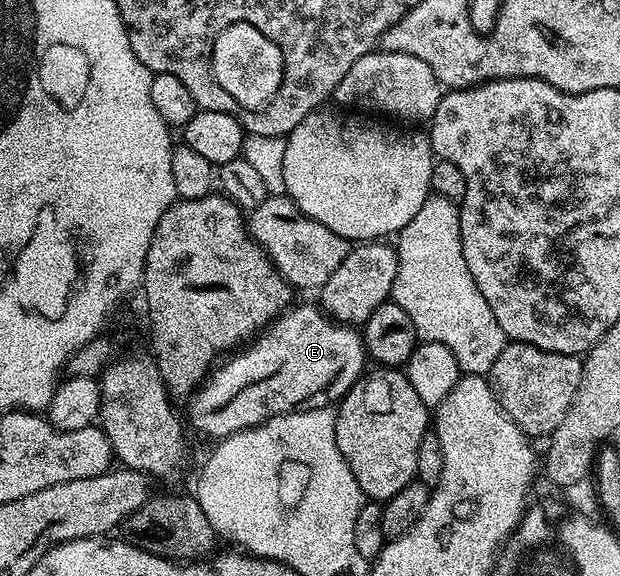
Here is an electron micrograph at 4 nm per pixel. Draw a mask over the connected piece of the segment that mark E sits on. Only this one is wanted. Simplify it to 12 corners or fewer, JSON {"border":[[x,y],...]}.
{"border":[[295,304],[210,371],[192,428],[222,440],[310,403],[358,329]]}

